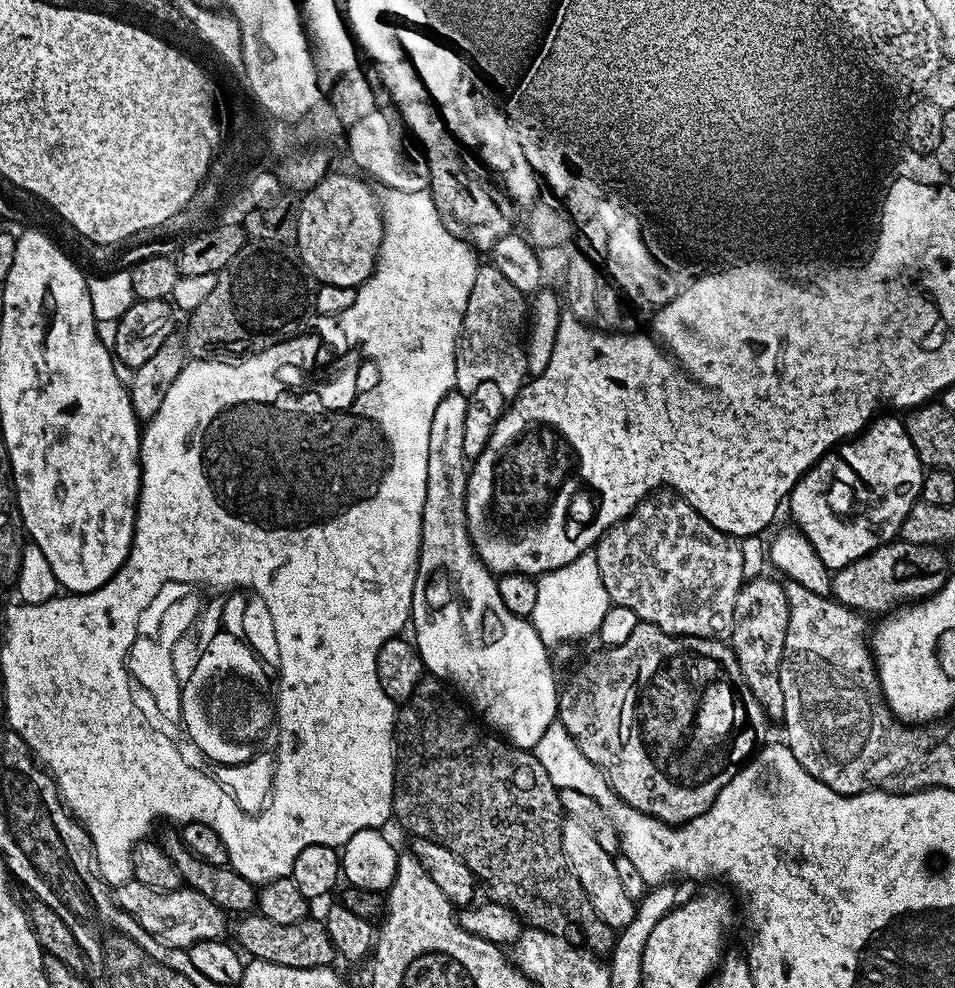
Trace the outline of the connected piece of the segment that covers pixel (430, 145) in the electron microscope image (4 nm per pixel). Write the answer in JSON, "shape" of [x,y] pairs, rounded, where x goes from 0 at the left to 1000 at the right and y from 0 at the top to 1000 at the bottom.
{"shape":[[[451,103],[428,105],[425,109],[424,124],[428,133],[435,138],[448,160],[450,178],[452,184],[450,193],[454,200],[454,209],[459,209],[459,221],[463,221],[463,229],[475,237],[484,245],[488,245],[495,253],[514,253],[526,241],[537,234],[540,223],[541,207],[537,206],[536,199],[532,197],[527,189],[518,186],[516,175],[505,165],[504,159],[498,158],[473,135],[471,127],[465,122],[465,117],[460,108]]]}

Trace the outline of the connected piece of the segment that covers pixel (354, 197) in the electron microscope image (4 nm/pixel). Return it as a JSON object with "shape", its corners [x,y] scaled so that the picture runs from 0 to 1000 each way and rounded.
{"shape":[[[351,174],[317,195],[315,202],[318,203],[313,203],[310,217],[312,233],[309,250],[314,251],[313,266],[326,282],[328,279],[335,283],[331,285],[336,288],[374,293],[386,283],[394,272],[402,240],[402,218],[398,216],[395,195],[390,195],[391,187],[384,181]]]}

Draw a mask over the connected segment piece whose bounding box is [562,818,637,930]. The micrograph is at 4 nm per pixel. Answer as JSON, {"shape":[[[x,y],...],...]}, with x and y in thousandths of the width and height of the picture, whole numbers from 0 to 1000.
{"shape":[[[598,828],[592,829],[591,839],[588,839],[588,860],[609,901],[614,901],[626,929],[630,929],[630,933],[635,933],[643,941],[654,939],[665,927],[667,912],[655,905],[654,898],[651,897],[650,890],[647,889],[644,881],[642,863],[630,860],[622,844],[618,844],[614,836],[609,836],[604,830]]]}

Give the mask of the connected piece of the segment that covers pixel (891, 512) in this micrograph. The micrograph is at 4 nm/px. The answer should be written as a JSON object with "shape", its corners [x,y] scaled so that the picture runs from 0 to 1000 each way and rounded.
{"shape":[[[918,420],[899,441],[874,452],[849,474],[829,494],[823,514],[834,525],[839,543],[850,550],[850,556],[868,577],[884,575],[890,569],[914,559],[919,553],[932,551],[942,540],[942,533],[953,516],[963,506],[965,471],[953,447],[948,426],[938,421]]]}

